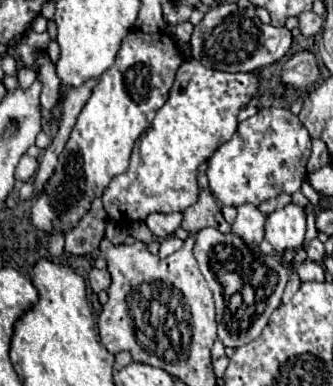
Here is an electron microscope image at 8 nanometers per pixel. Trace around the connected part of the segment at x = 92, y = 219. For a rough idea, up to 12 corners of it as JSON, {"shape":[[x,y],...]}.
{"shape":[[97,198],[91,214],[65,236],[65,252],[99,250],[107,216]]}

